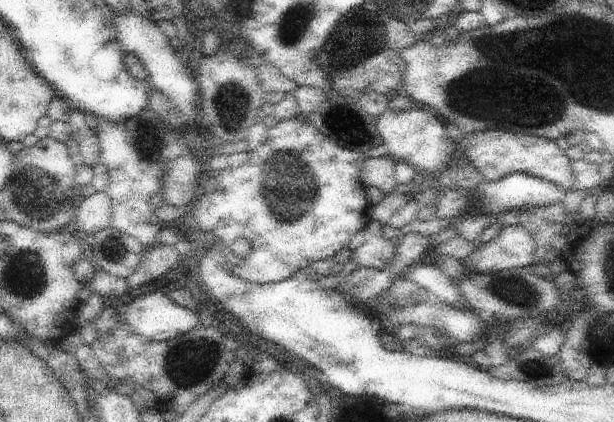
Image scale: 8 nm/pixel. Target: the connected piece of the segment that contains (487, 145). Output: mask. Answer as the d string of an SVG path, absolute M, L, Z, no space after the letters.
M487 129L479 133L469 133L459 139L465 156L477 167L485 182L499 181L513 173L527 173L559 185L567 191L573 190L575 177L572 162L555 141L542 136L527 135L501 129Z

